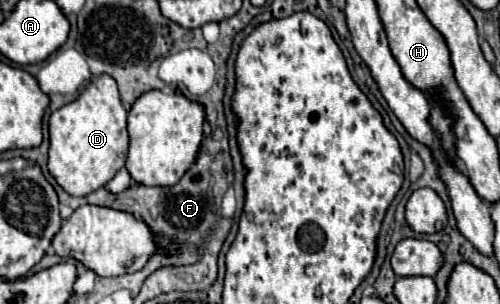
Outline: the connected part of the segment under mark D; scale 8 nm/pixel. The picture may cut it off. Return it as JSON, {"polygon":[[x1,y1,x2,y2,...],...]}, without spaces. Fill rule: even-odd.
{"polygon":[[108,74,94,78,72,102,50,114,48,172,72,196,84,196,102,188,126,162,128,130,126,110,118,96,116,80]]}

